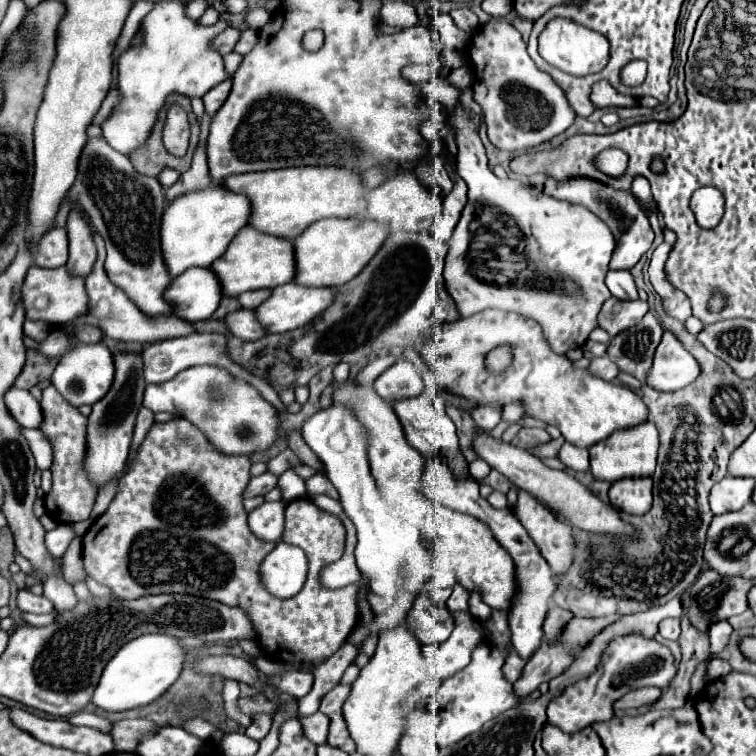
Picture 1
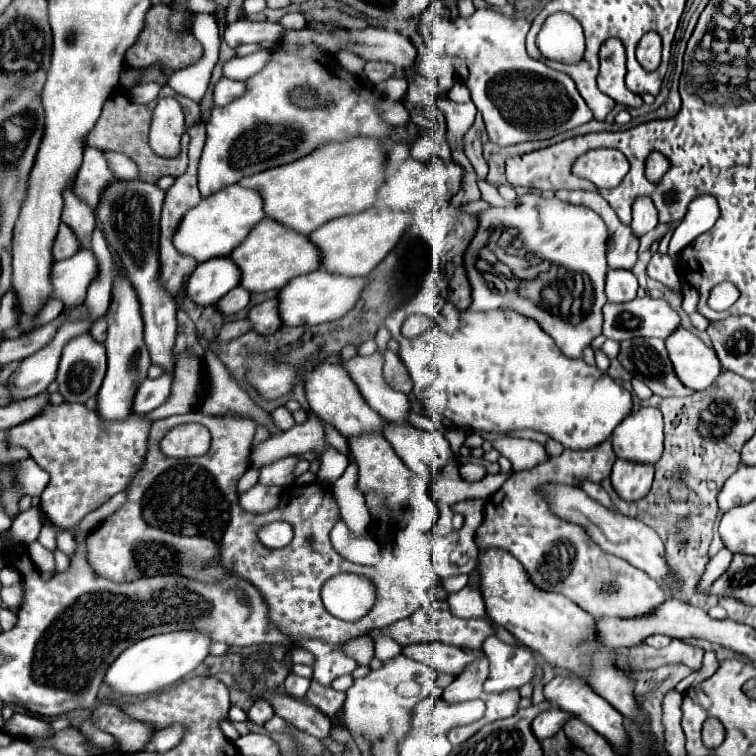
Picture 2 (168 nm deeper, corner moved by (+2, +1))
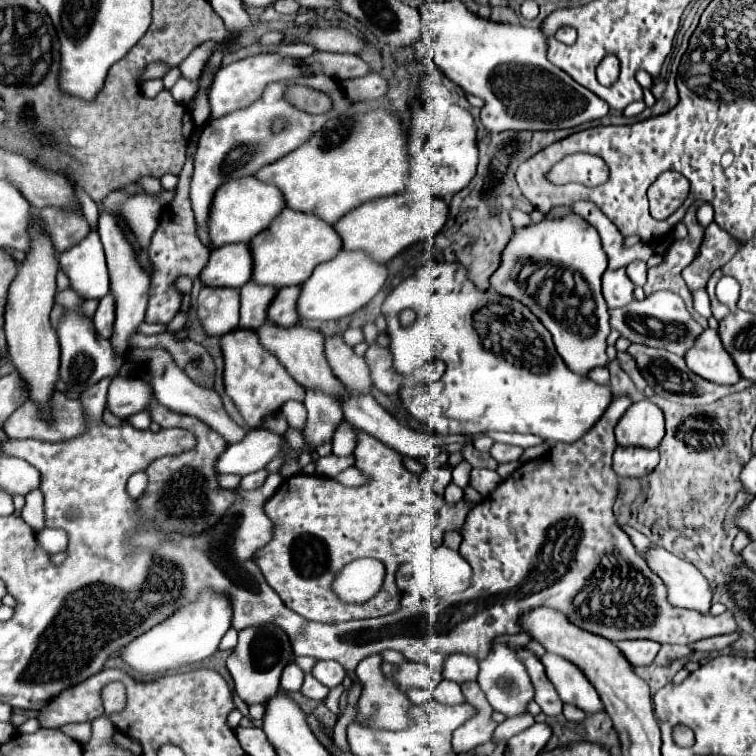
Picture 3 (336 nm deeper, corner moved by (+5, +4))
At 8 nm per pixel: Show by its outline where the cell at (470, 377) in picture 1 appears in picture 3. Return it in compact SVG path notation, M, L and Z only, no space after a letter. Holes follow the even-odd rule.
M430 262L418 274L410 276L388 294L388 298L382 304L382 314L388 322L390 352L394 356L394 364L412 364L394 366L400 374L408 374L410 368L420 368L418 364L424 364L432 358L438 358L446 364L446 372L438 382L400 390L400 398L402 404L406 404L407 413L438 432L528 432L544 438L550 444L570 444L580 440L602 418L602 414L610 406L610 400L614 398L610 386L596 384L586 376L574 374L564 364L564 360L552 344L550 332L546 332L546 328L540 326L540 320L536 320L536 316L532 316L532 312L524 304L508 300L504 296L496 296L492 292L476 290L466 278L464 266L460 264ZM406 308L412 308L418 314L416 322L410 328L402 328L398 322L398 314Z

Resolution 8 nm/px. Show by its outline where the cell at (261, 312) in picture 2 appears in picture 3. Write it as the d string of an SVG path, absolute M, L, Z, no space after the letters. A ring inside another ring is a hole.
M280 288L268 306L268 322L276 326L292 326L296 316L296 288Z

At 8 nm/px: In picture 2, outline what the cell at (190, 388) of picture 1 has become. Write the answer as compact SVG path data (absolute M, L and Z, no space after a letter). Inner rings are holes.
M161 375L157 379L145 379L139 385L139 391L135 391L135 403L133 413L151 413L159 405L163 405L171 395L171 375Z

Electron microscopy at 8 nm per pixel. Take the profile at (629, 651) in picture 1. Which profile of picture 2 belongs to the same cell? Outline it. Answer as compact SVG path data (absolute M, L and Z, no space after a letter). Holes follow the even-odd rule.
M549 707L547 711L539 713L533 721L531 721L531 731L535 731L535 739L543 741L547 737L557 735L557 731L565 725L565 721L569 719L567 713L563 713L557 707Z

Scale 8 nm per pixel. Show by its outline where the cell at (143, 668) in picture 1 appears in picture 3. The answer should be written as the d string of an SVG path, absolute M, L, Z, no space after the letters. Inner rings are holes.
M204 590L200 600L186 604L184 608L180 608L180 612L176 612L176 616L170 616L168 620L164 620L164 624L158 624L156 628L138 636L132 644L124 646L120 656L138 674L162 676L166 672L202 662L204 658L212 656L218 650L222 636L230 628L230 618L232 610L228 598Z

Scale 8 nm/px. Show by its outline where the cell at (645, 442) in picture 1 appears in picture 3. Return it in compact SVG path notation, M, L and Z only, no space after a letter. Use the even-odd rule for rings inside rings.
M650 400L634 402L618 420L614 432L618 446L658 448L664 438L664 414Z

